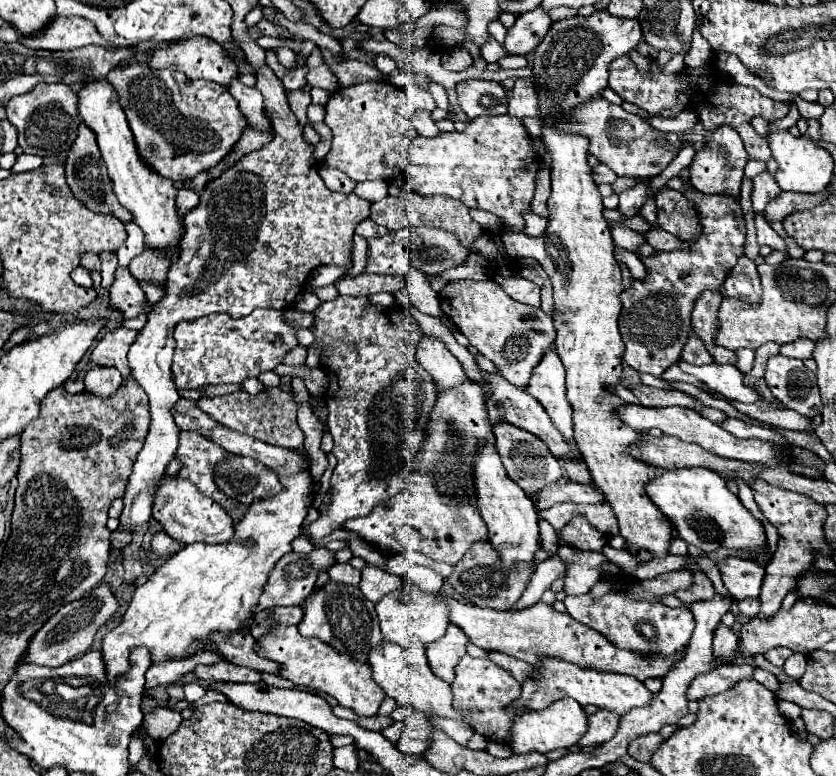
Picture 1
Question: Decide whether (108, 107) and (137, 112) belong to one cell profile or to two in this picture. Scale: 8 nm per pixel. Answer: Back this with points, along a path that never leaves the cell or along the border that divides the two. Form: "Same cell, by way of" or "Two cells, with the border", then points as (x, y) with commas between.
Two cells, with the border (106, 79), (114, 86), (115, 91), (118, 91), (119, 103), (123, 113), (126, 113), (138, 154), (142, 162), (149, 166)

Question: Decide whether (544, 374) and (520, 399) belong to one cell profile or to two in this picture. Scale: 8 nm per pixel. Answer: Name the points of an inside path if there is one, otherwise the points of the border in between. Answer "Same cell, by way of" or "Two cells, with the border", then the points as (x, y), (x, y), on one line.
Two cells, with the border (526, 389), (528, 394), (538, 400), (543, 406), (548, 416), (554, 421), (556, 428), (571, 444), (571, 447), (574, 448)

